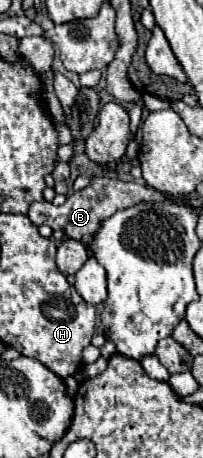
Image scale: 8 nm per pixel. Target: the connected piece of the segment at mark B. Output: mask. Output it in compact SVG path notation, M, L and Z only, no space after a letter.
M103 175L103 177L93 177L91 183L85 189L71 193L61 207L55 207L53 203L47 203L47 201L31 205L27 217L37 227L39 225L49 225L53 231L63 231L65 237L75 239L75 241L83 243L85 247L89 247L93 237L99 233L101 223L107 217L111 217L117 209L127 209L127 207L133 207L135 203L141 203L141 201L165 201L165 199L167 197L163 193L159 193L159 191L155 191L147 185L125 183L125 181L119 181L117 177Z

